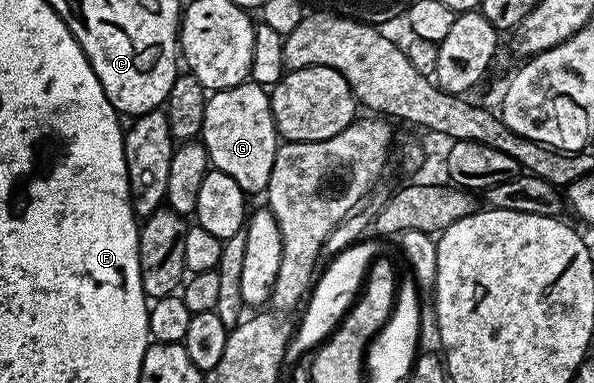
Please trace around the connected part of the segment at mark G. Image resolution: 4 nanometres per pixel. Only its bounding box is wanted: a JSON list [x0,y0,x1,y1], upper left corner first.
[201,80,281,196]

